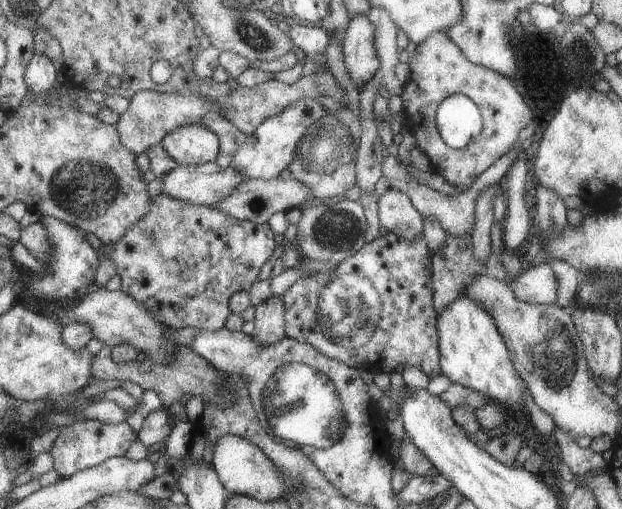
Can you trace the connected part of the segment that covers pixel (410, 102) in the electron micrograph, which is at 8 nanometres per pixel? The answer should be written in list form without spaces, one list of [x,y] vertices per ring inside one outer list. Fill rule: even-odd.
[[[444,31],[428,35],[424,42],[416,45],[408,55],[407,64],[410,76],[403,83],[400,97],[402,112],[411,125],[416,147],[429,158],[434,172],[448,184],[456,186],[458,191],[466,190],[486,167],[510,149],[519,132],[530,124],[530,109],[516,93],[510,78],[472,64]],[[453,94],[468,97],[478,107],[482,119],[480,136],[461,149],[448,148],[439,137],[434,122],[438,105]]]

